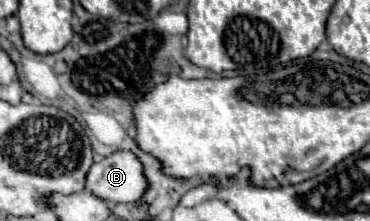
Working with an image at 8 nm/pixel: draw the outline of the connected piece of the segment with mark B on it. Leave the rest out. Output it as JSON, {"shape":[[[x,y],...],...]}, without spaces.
{"shape":[[[115,152],[95,162],[85,176],[85,190],[103,202],[137,202],[147,188],[141,162],[131,152]]]}

